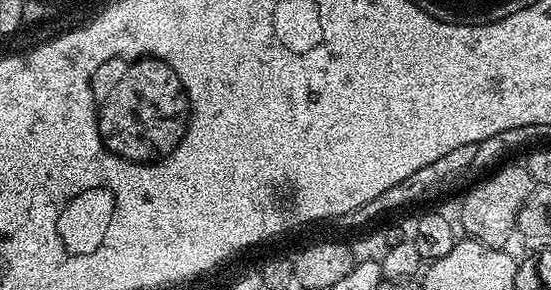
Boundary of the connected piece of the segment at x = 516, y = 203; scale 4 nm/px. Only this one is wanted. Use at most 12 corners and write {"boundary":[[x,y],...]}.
{"boundary":[[500,164],[461,197],[470,240],[502,249],[533,192],[526,164]]}

